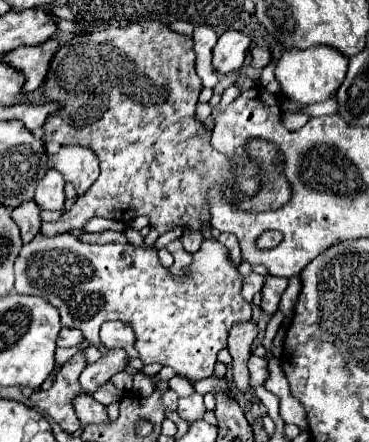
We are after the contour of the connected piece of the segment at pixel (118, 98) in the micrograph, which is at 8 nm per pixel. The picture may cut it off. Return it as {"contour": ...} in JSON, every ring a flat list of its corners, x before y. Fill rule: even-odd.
{"contour":[[142,21,126,27,108,27,90,35,78,35,56,51,42,89,46,101,56,101,60,105,56,113,46,117,42,127,44,141,82,145,92,149,100,159,100,177,96,183,78,197,72,209,66,211,58,223,42,223,42,235,56,237,58,233,82,229,92,217,130,223,144,215,148,217,150,227,158,233,166,233,176,225,184,225,192,231,200,229,202,223,208,223,206,191,212,183,228,185,234,167,226,165,226,157,210,145,211,131,194,117,202,81,194,69,192,37,178,35,160,21],[126,59,134,63,134,69,126,69]]}

